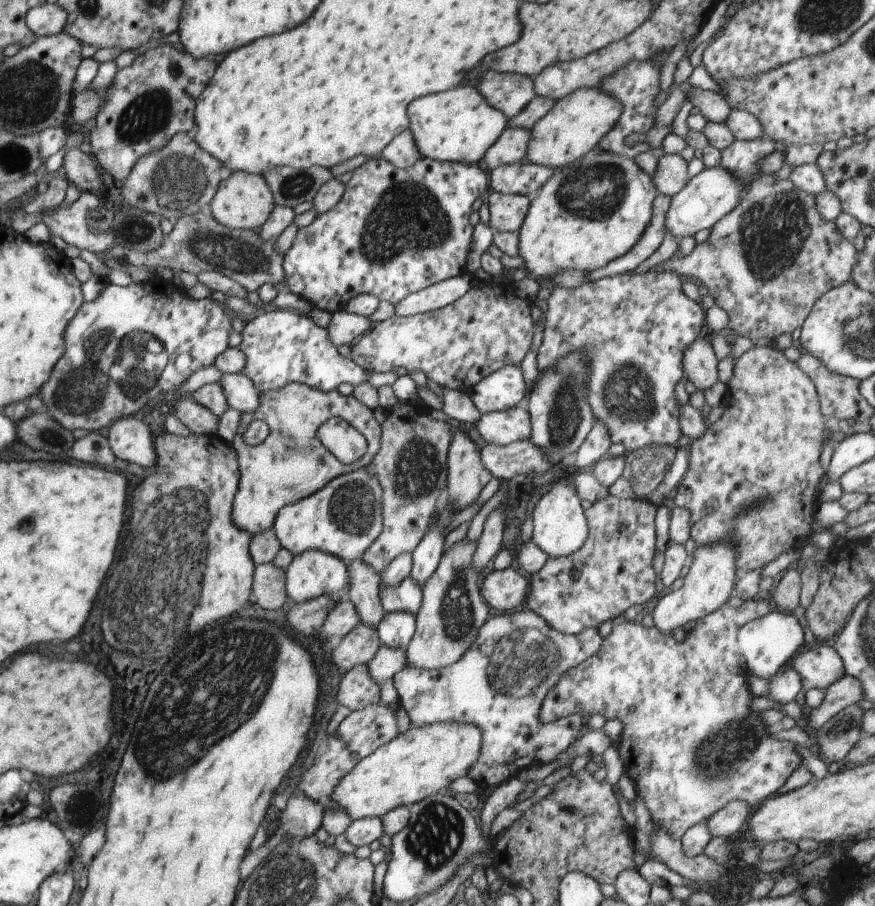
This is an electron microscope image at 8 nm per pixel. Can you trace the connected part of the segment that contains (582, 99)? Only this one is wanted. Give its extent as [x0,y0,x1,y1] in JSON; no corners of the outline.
[525,87,622,170]

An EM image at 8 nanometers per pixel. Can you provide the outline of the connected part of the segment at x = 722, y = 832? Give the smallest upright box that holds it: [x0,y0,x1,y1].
[705,800,752,839]

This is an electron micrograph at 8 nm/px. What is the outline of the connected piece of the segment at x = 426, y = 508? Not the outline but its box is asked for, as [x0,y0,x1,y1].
[363,400,453,572]

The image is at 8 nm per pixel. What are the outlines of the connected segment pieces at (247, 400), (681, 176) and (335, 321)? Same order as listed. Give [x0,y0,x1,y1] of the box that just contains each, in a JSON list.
[[219,373,259,412],[652,152,690,197],[327,309,371,348]]

